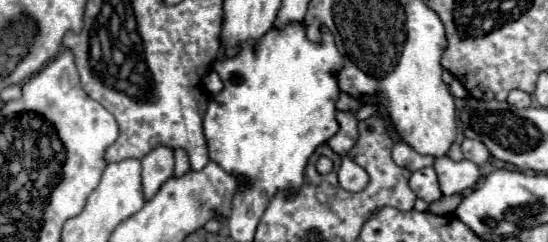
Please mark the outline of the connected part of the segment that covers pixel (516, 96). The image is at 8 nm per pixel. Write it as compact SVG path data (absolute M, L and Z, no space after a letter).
M510 91L506 101L510 105L516 105L516 107L530 107L532 105L532 97L528 93L524 93L524 91Z

